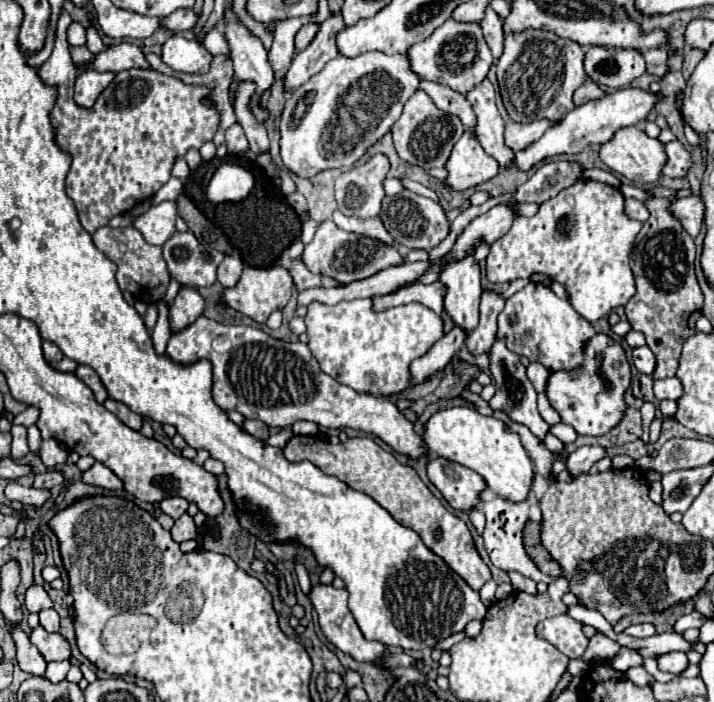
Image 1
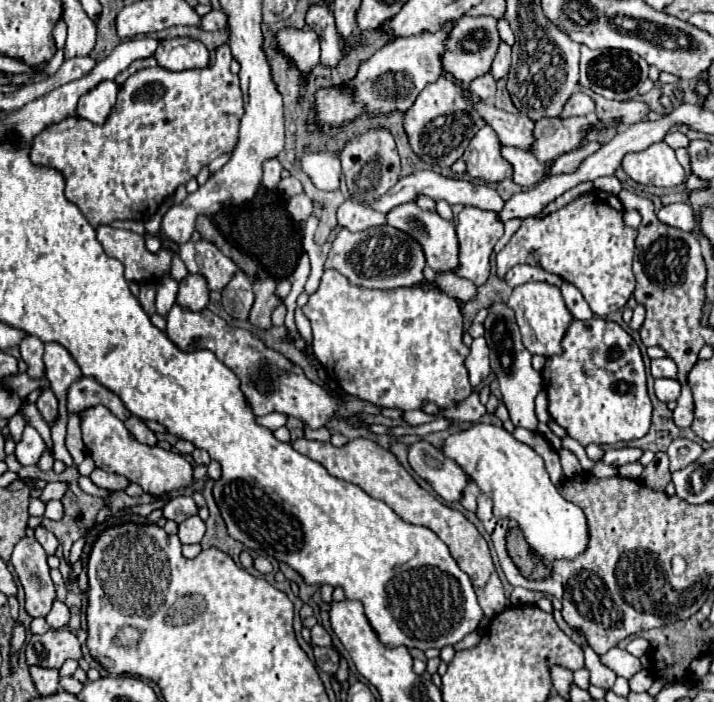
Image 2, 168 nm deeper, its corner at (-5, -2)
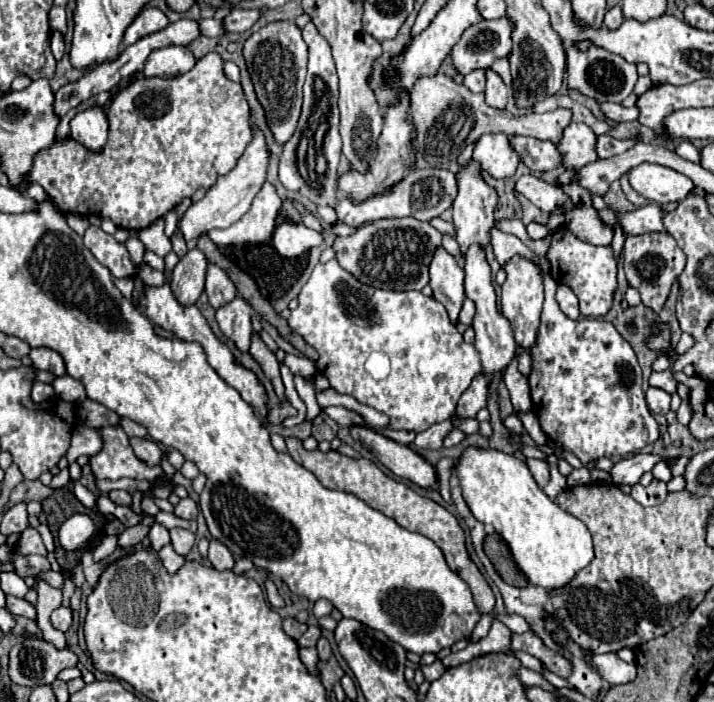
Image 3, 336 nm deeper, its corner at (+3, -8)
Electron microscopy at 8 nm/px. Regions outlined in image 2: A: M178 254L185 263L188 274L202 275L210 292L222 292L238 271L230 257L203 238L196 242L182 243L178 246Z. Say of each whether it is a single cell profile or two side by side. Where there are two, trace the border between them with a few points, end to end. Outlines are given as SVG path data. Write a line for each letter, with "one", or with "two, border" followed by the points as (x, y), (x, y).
A: one

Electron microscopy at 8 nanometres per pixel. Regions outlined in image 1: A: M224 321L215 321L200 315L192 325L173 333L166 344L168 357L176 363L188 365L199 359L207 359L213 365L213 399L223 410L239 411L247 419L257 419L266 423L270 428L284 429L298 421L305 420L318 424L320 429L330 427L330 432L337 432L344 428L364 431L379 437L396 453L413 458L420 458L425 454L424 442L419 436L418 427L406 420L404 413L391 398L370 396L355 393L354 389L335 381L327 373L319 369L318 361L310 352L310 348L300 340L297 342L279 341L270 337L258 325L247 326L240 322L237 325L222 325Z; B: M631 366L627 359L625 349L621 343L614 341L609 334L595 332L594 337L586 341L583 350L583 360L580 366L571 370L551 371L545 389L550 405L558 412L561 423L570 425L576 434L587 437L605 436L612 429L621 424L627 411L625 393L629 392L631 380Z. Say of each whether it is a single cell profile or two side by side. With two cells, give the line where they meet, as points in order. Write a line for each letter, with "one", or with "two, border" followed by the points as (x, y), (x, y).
A: one
B: one

